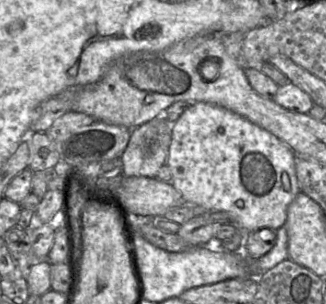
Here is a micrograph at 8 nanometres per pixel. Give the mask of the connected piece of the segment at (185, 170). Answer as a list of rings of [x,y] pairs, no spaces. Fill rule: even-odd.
[[[196,102],[194,104],[189,104],[186,110],[172,124],[171,142],[168,148],[166,165],[170,168],[172,174],[171,184],[181,194],[185,204],[196,204],[211,211],[228,212],[237,223],[237,228],[245,234],[249,234],[261,228],[278,230],[280,227],[284,226],[287,219],[287,208],[300,192],[295,169],[295,153],[288,145],[272,133],[257,126],[240,115],[226,108],[207,102]]]

